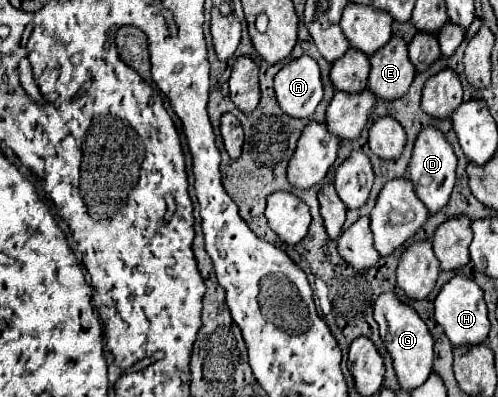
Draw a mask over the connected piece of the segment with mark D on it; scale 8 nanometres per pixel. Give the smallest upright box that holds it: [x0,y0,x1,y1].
[408,127,456,215]

